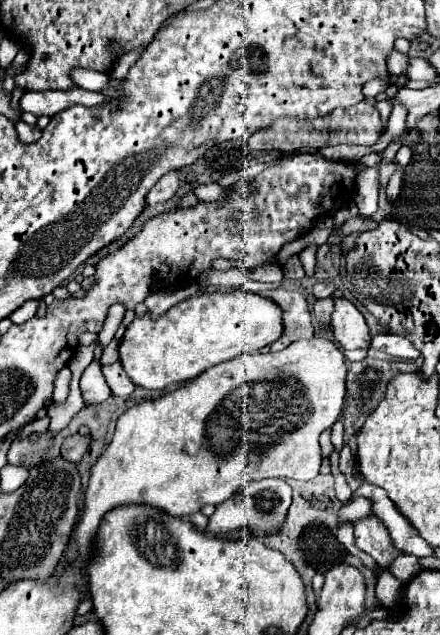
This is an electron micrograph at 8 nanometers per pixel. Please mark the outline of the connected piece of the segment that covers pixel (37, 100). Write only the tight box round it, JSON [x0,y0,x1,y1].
[21,87,105,117]

